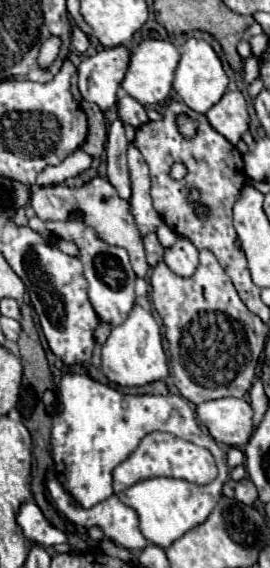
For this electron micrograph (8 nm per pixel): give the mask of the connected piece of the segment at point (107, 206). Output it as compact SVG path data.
M93 176L91 180L87 180L83 186L67 186L67 184L59 184L59 186L45 186L45 188L37 188L31 194L31 208L35 210L35 214L41 220L67 220L73 212L77 212L83 222L93 228L97 232L97 236L109 244L109 246L119 246L125 248L129 258L131 258L131 266L137 274L137 278L145 278L149 264L145 260L145 248L143 248L143 236L135 224L135 218L131 214L129 202L119 198L117 190L111 186L111 182L103 176Z

